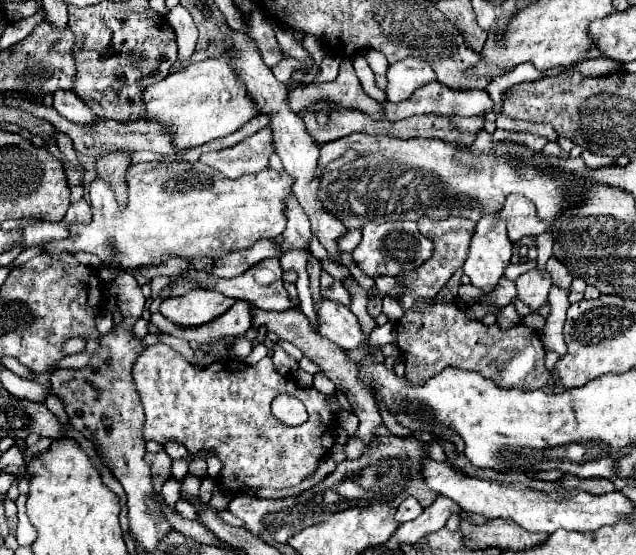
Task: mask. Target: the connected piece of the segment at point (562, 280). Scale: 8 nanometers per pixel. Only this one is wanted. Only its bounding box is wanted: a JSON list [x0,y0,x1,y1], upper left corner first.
[546,258,572,290]

